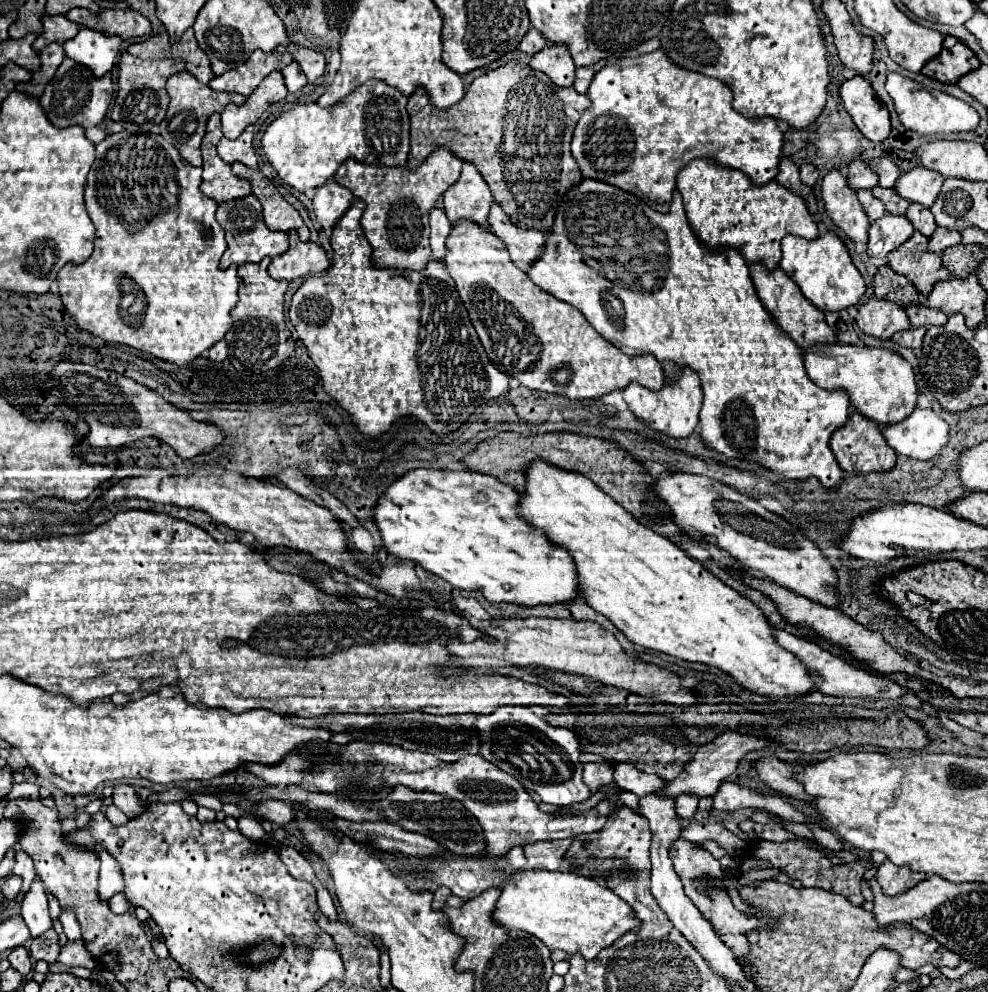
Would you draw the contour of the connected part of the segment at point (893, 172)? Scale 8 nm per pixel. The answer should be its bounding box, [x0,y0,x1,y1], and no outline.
[869,157,901,187]

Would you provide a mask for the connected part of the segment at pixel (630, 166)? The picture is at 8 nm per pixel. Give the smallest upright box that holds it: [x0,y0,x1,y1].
[571,49,783,213]

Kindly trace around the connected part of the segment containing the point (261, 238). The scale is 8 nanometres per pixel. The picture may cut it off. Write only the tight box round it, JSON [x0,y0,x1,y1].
[217,195,289,269]

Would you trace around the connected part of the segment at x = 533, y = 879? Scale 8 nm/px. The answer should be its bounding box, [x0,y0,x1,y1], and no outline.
[423,855,639,959]

